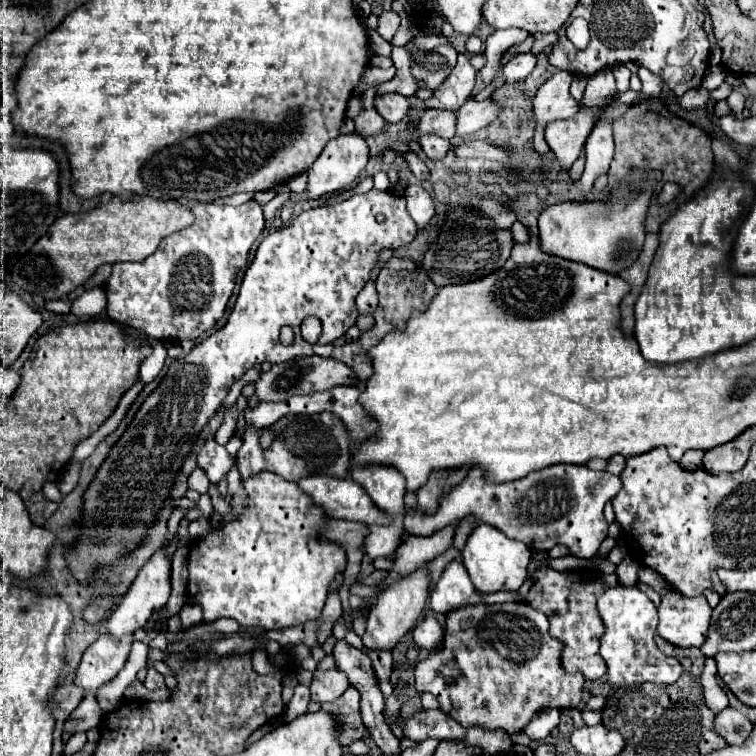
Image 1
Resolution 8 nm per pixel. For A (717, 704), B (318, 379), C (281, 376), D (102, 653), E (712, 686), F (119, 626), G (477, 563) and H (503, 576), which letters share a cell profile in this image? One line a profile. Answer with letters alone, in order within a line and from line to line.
A E
B C
D
F
G H

